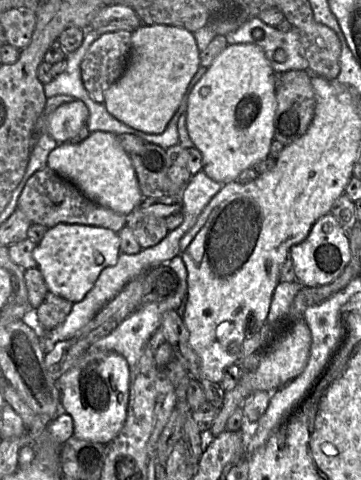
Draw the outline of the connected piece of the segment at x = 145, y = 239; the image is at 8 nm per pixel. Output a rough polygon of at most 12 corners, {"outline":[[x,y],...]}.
{"outline":[[140,207],[126,220],[142,249],[169,232],[165,218]]}

